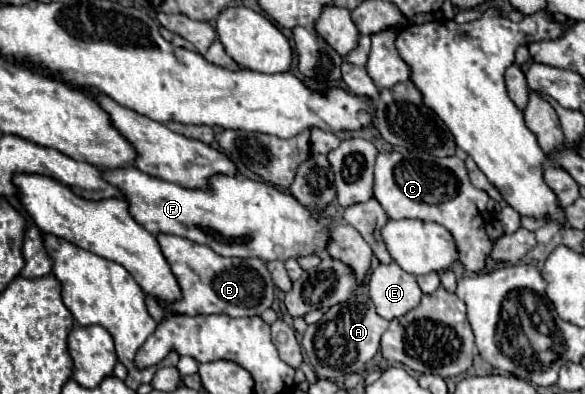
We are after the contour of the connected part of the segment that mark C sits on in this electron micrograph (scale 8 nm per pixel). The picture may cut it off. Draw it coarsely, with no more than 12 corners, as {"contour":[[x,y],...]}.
{"contour":[[381,152],[375,198],[393,220],[445,226],[467,272],[493,250],[489,196],[463,158]]}

